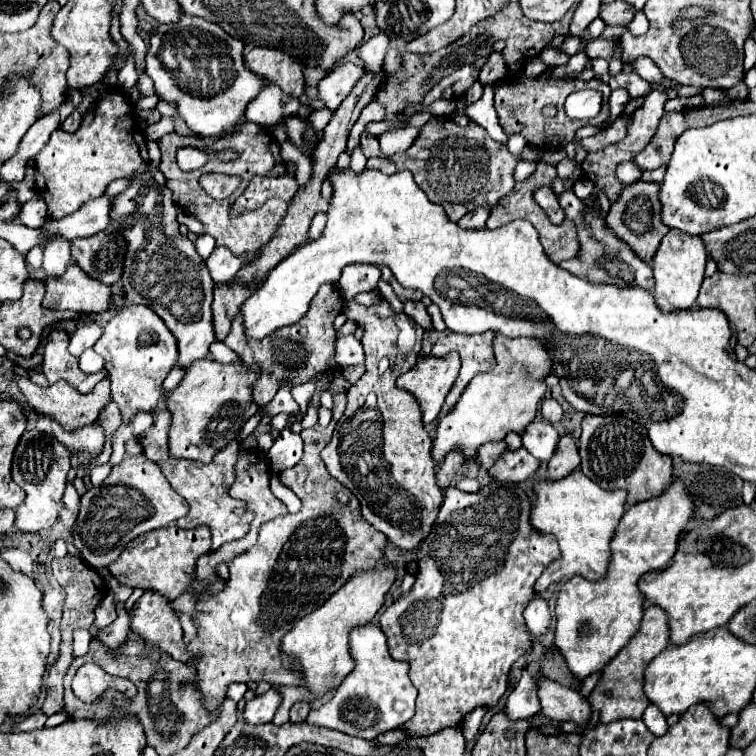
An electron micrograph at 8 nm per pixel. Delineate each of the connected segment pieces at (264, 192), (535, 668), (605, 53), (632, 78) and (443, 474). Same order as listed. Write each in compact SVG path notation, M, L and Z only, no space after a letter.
M294 175L252 177L244 193L234 202L235 211L230 211L230 215L233 217L233 213L240 214L243 211L258 209L262 203L266 203L272 197L288 201L296 195L296 191L298 191L298 181L294 179Z
M542 659L530 663L522 675L522 679L518 681L516 689L508 695L508 703L504 713L508 715L508 719L518 721L518 719L528 719L534 713L540 711L540 701L536 695L536 687L534 687L534 679L540 673L540 663Z
M596 38L591 40L586 46L586 53L589 58L604 58L610 62L613 58L613 48L615 46L614 40L606 40L601 38Z
M620 72L616 76L611 76L609 86L612 90L618 88L626 89L631 98L645 97L652 91L650 84L636 73L625 74L624 72Z
M450 451L438 467L438 485L442 489L448 489L462 465L464 465L464 455L460 451Z

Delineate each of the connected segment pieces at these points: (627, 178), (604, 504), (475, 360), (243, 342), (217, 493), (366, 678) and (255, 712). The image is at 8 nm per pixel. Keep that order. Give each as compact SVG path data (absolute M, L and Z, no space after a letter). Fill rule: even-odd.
M632 161L630 163L622 163L618 169L616 169L616 175L622 183L636 183L642 179L642 169L638 165L634 165Z
M572 471L568 477L558 481L536 481L534 495L536 501L530 511L530 525L540 535L554 535L562 551L560 559L552 561L540 575L534 591L542 593L548 585L574 575L582 575L586 579L604 577L604 569L610 559L610 539L626 511L624 491L604 491L582 471Z
M486 331L480 335L456 335L456 333L448 333L444 337L440 337L436 341L436 345L432 347L432 355L434 357L444 357L450 351L456 351L462 359L462 369L460 369L460 377L456 379L452 391L446 397L446 403L442 407L442 413L436 419L436 425L440 423L440 419L452 411L452 407L456 405L456 401L460 399L462 391L466 389L466 385L472 381L472 377L486 373L494 367L494 355L492 355L492 339L496 333Z
M324 283L316 297L310 303L310 313L300 319L300 323L294 323L292 327L282 327L276 331L276 335L270 335L268 339L254 340L248 339L242 327L232 327L230 335L224 339L224 343L234 349L242 363L246 367L260 367L258 379L252 383L252 399L258 405L266 405L274 399L276 391L280 389L280 383L286 381L290 387L308 383L314 375L332 371L334 365L334 353L336 353L336 329L334 329L334 319L336 315L342 313L344 299L338 291L336 285Z
M166 409L156 411L154 415L154 425L142 433L140 443L144 447L144 455L154 461L160 471L164 473L164 477L168 479L168 483L172 485L172 489L182 495L188 505L190 511L176 521L176 525L180 529L196 529L198 525L206 525L212 533L212 551L216 551L220 545L228 543L228 541L236 541L242 539L248 533L248 527L252 523L252 513L244 513L244 515L236 515L234 509L242 507L242 503L236 503L236 499L232 499L228 495L228 487L232 483L232 475L234 475L234 465L238 461L238 440L231 441L224 449L217 453L209 464L198 463L198 461L186 461L186 459L172 459L168 455L168 427L170 427L170 415Z
M366 623L350 631L350 655L356 667L328 703L324 703L318 711L310 711L308 721L362 739L374 739L384 731L398 729L414 715L414 701L418 695L416 687L408 679L408 665L394 661L388 655L386 635L380 625L374 623Z
M270 689L268 693L264 693L260 697L254 697L252 701L246 701L242 717L244 717L246 723L252 723L252 725L268 723L268 721L272 721L280 701L282 701L282 697L274 689Z

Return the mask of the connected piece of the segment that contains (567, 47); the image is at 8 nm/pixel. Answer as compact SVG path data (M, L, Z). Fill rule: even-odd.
M569 34L564 43L559 46L558 49L562 52L565 52L568 56L572 56L578 52L581 47L582 44L580 39Z

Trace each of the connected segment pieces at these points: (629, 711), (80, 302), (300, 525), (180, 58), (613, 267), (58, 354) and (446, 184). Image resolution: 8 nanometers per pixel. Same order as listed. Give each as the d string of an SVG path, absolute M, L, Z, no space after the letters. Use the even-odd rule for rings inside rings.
M648 605L644 609L638 633L628 641L628 645L604 667L602 677L588 697L590 707L600 713L600 723L612 723L616 719L640 719L644 709L648 707L648 699L644 699L642 677L644 667L668 645L668 619L664 611L656 605Z
M76 263L62 277L46 279L44 307L70 309L76 313L104 313L110 309L112 287L84 275Z
M334 395L334 417L332 417L332 423L330 423L328 427L316 425L316 427L312 427L312 429L304 429L304 431L300 433L302 439L304 439L304 455L302 455L300 463L296 463L294 467L284 469L282 473L278 473L280 483L286 485L286 487L290 487L290 489L300 497L302 509L300 509L298 513L294 513L294 515L284 515L284 519L272 519L272 521L264 523L264 525L260 527L260 535L258 535L256 545L250 547L246 553L242 553L242 555L238 555L238 557L234 557L234 559L230 561L230 563L232 563L232 571L230 571L228 581L224 583L224 589L218 591L218 593L214 593L212 597L206 597L206 599L202 599L202 601L196 603L196 611L194 611L194 615L192 615L192 621L194 621L194 627L196 627L196 637L186 645L186 653L188 653L188 655L198 655L198 659L196 659L196 663L194 663L194 667L196 667L196 671L198 671L198 677L194 679L194 683L198 685L198 689L200 689L200 693L202 693L202 697L204 697L204 709L208 709L208 711L214 711L214 709L218 707L218 703L226 697L226 689L228 689L228 685L230 685L232 681L260 681L260 679L268 679L270 683L300 685L300 671L288 671L288 669L284 667L284 663L280 661L280 649L278 649L278 645L280 645L282 635L286 635L286 631L292 629L292 625L294 625L300 617L304 617L304 615L312 613L314 609L318 609L318 607L320 607L330 595L334 595L334 593L336 593L354 573L366 571L366 569L374 569L376 563L378 563L378 559L382 557L382 549L384 549L384 545L386 545L384 535L380 535L380 531L376 531L372 525L368 525L368 521L364 521L364 517L360 515L360 501L358 501L348 489L344 489L332 475L328 475L326 465L324 465L324 461L322 461L322 457L320 457L320 451L330 443L334 425L336 425L338 419L342 417L344 409L346 409L346 395ZM336 491L346 491L346 493L350 495L350 503L348 503L348 505L338 505L338 503L334 501L334 493L336 493Z
M182 15L182 21L180 23L174 23L174 25L162 25L160 29L156 29L156 33L152 35L152 39L150 39L150 51L148 51L148 55L146 55L146 73L154 79L154 83L156 83L156 93L158 93L158 97L162 99L162 101L168 101L168 103L176 103L176 107L178 107L178 113L180 113L180 117L184 119L184 123L196 133L196 135L222 135L224 131L228 131L228 129L232 129L240 119L244 119L244 111L246 111L246 105L260 93L260 89L262 87L266 87L268 83L264 83L264 79L260 79L256 73L252 73L252 71L248 71L246 67L244 67L244 59L242 59L242 49L244 49L244 45L240 43L240 41L236 41L236 39L232 39L220 25L214 25L214 23L208 23L208 21L204 21L204 19L200 19L200 17L192 17L192 15Z
M564 191L560 195L560 207L564 209L566 219L572 219L578 227L578 239L580 239L580 257L574 257L570 261L562 261L560 267L576 277L586 277L590 283L610 283L616 287L642 287L646 291L652 291L654 279L652 269L648 263L636 259L632 249L624 245L624 241L616 239L612 231L608 231L604 217L600 217L600 205L584 205L574 191Z
M52 331L48 343L44 347L44 373L50 383L68 381L78 393L90 393L94 385L108 375L106 369L98 373L84 373L78 367L78 359L68 353L68 333L66 331Z
M432 117L422 129L414 145L392 157L398 171L410 171L414 181L422 187L432 203L444 207L450 221L458 221L476 207L494 207L514 187L514 167L518 157L510 155L508 145L494 141L482 127L470 123L466 127L456 125L446 117ZM432 125L438 127L432 133Z

